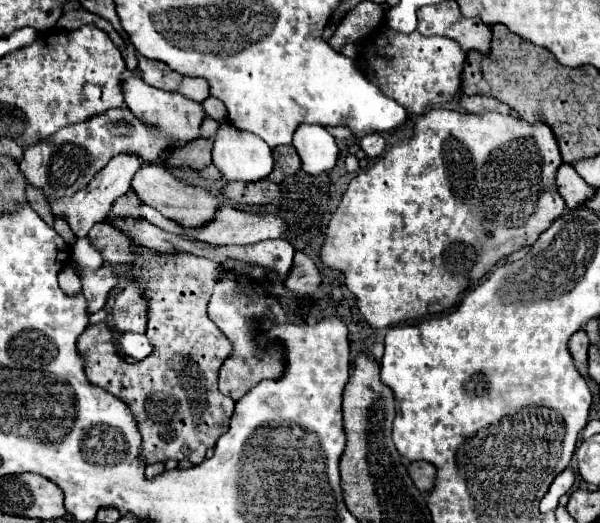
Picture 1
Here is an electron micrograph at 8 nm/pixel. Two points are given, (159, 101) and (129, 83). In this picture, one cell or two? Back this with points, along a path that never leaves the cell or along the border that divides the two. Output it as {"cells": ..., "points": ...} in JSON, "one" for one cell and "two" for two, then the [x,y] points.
{"cells":"one","points":[[146,101]]}

